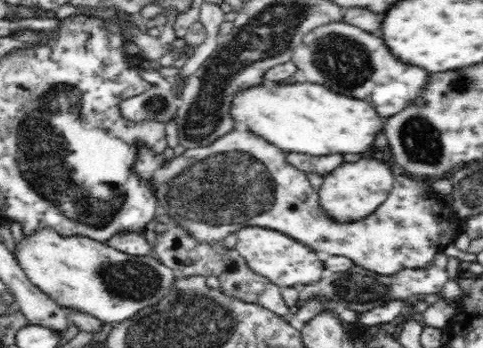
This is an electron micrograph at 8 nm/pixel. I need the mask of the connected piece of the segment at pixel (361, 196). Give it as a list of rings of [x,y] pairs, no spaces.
[[[362,158],[356,164],[344,162],[340,168],[336,168],[323,176],[323,183],[319,188],[318,199],[322,213],[338,223],[354,223],[370,216],[389,195],[394,186],[394,176],[388,164],[374,160],[374,158]]]

